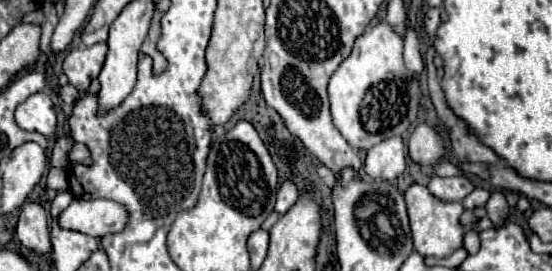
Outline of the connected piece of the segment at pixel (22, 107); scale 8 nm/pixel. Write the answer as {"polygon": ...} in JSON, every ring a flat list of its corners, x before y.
{"polygon":[[46,91,30,95,16,107,16,123,26,131,36,131,44,137,56,137,56,121,56,109]]}

